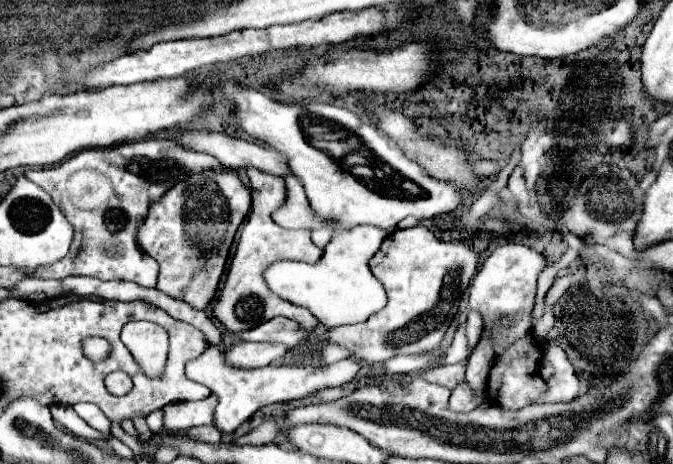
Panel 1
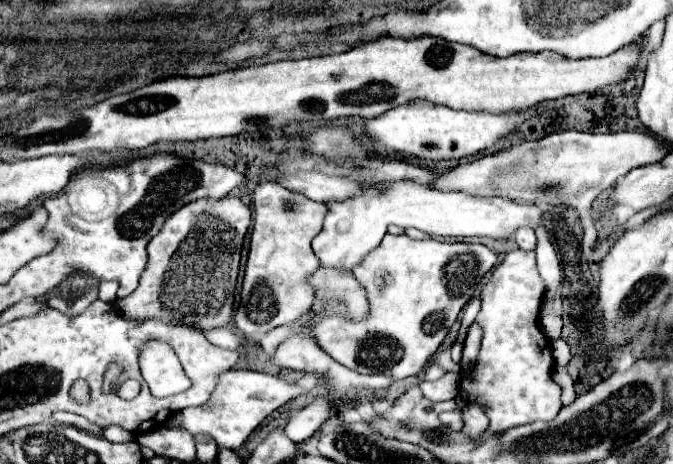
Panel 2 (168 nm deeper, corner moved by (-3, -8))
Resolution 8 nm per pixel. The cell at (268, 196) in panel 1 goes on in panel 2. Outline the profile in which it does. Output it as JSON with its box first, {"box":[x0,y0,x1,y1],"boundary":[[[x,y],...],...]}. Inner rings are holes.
{"box":[235,182,327,338],"boundary":[[[261,182],[253,194],[255,226],[251,234],[251,250],[241,290],[241,302],[235,310],[235,324],[245,338],[259,336],[259,328],[277,328],[277,322],[293,322],[311,310],[315,290],[309,286],[311,274],[319,268],[319,260],[311,250],[311,240],[323,230],[327,206],[299,192],[291,192],[281,184]]]}

